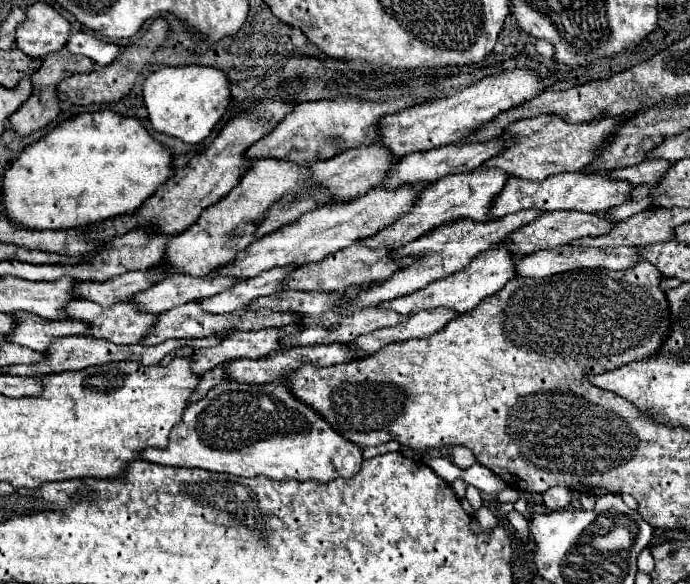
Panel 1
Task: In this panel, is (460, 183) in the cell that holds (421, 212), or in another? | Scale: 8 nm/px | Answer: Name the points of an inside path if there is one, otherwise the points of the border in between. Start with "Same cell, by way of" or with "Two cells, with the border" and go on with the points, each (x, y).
Same cell, by way of (443, 202), (450, 197)

